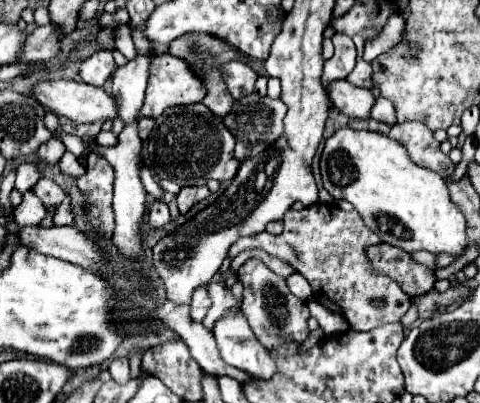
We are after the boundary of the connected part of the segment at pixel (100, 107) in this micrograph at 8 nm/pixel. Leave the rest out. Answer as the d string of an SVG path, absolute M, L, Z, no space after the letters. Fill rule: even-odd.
M52 80L38 82L32 90L36 98L48 112L66 116L72 122L94 122L116 118L116 102L104 92L104 88L94 88L86 82L76 80Z

